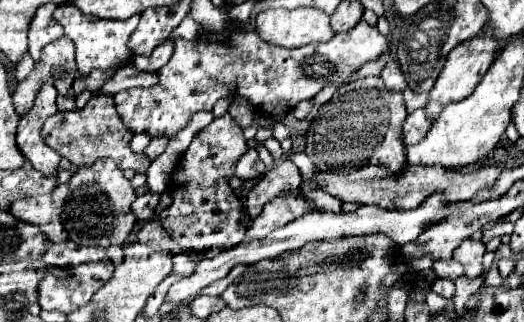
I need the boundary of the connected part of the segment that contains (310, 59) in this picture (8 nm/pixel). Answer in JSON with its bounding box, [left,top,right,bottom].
[114,21,388,139]

